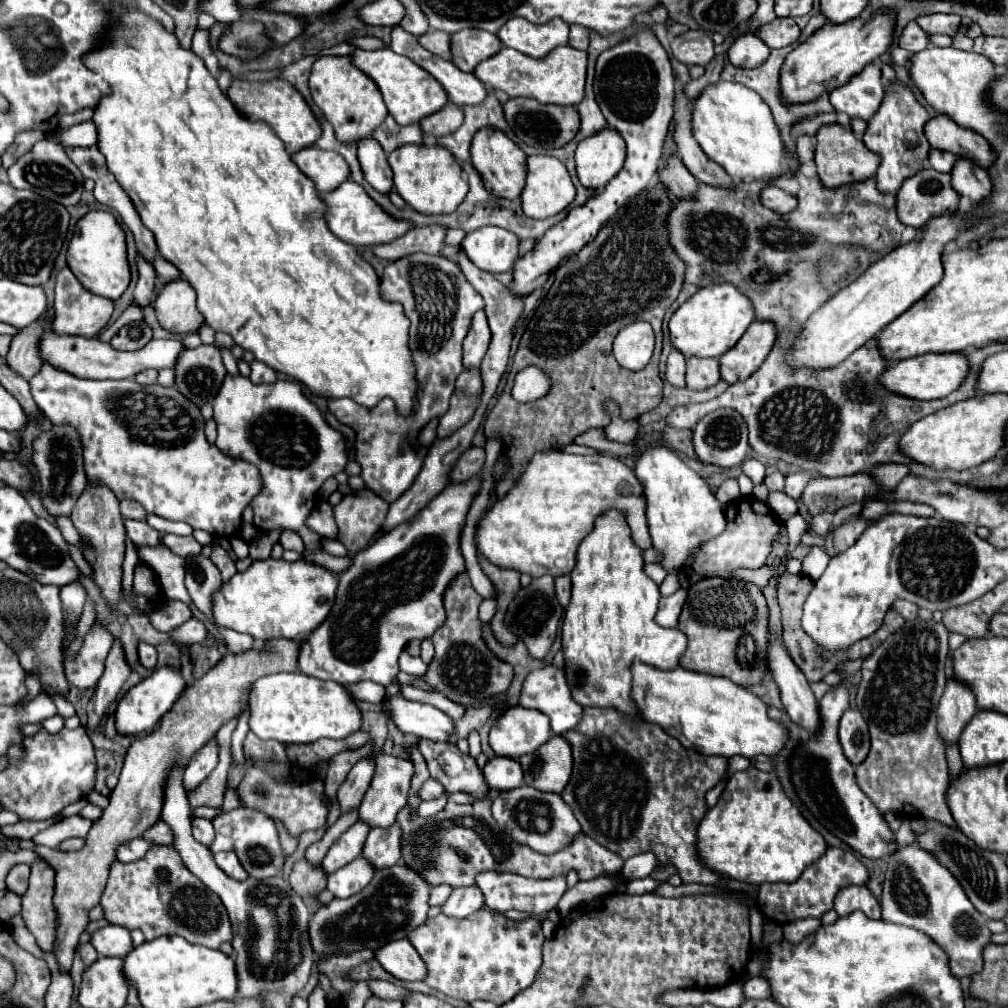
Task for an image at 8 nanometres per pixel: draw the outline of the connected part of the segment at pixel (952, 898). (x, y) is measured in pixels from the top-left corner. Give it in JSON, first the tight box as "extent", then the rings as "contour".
{"extent":[881,845,993,979],"contour":[[[915,845],[899,847],[899,851],[893,853],[885,873],[881,909],[883,921],[927,933],[949,955],[949,967],[955,977],[963,979],[983,971],[983,949],[991,943],[993,935],[987,927],[987,917],[977,913],[961,885],[957,885],[957,879],[937,863],[931,853]]]}

